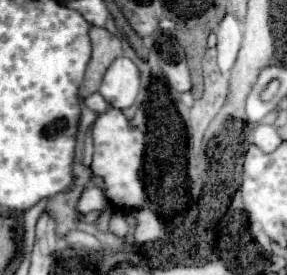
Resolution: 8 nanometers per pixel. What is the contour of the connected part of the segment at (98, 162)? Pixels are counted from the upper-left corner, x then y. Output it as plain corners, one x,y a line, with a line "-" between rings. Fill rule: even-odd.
108,109
94,121
92,141
94,141
92,171
94,175
104,179
106,197
110,199
110,203
116,209
144,205
146,193
138,177
140,167
142,167
142,157
144,157
144,133
140,129
132,129
120,109

